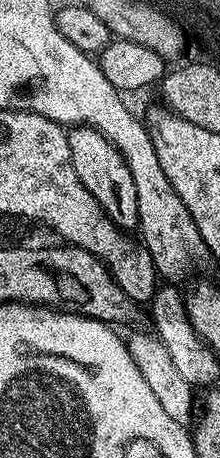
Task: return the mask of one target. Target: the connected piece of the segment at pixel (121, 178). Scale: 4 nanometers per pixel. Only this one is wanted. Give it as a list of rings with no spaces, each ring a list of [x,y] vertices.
[[[73,126],[67,130],[69,140],[69,156],[73,160],[73,172],[77,172],[77,180],[89,188],[89,196],[97,200],[97,204],[107,213],[107,218],[120,231],[131,232],[139,225],[137,212],[137,184],[133,184],[133,172],[119,155],[119,149],[99,130],[92,126]]]

